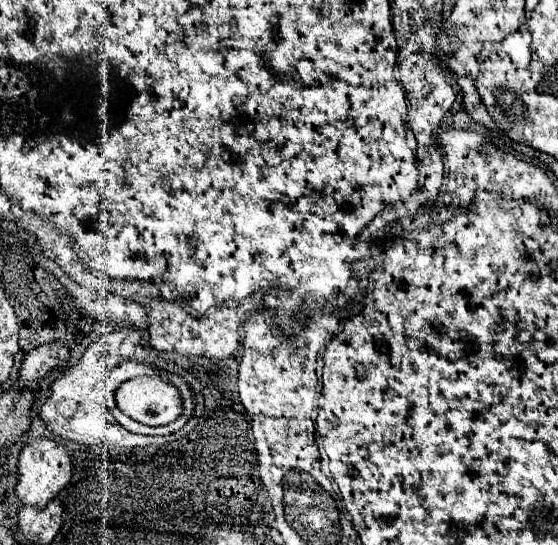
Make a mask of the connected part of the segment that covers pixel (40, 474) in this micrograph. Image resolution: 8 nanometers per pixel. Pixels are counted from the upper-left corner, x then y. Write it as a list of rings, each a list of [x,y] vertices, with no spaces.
[[[38,437],[34,441],[28,441],[24,449],[20,451],[20,461],[18,461],[18,485],[16,485],[16,495],[22,503],[28,505],[38,505],[44,507],[52,497],[62,491],[72,477],[72,461],[64,445],[60,445],[54,439],[48,437]]]

